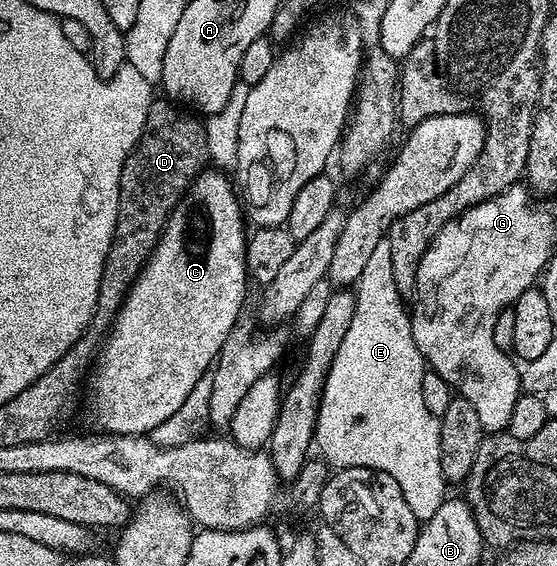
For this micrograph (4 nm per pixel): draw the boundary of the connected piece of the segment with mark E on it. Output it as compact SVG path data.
M387 237L378 241L380 255L370 255L362 277L354 284L356 308L354 321L338 345L338 353L328 370L324 392L320 398L320 416L316 422L315 446L320 447L323 462L329 468L365 467L382 473L390 473L406 497L406 505L414 509L417 521L434 517L438 505L446 498L446 480L442 473L440 456L440 420L428 408L424 400L424 371L426 364L418 345L414 345L412 321L407 306L403 307L398 285L394 285L394 265L390 257L390 241Z

